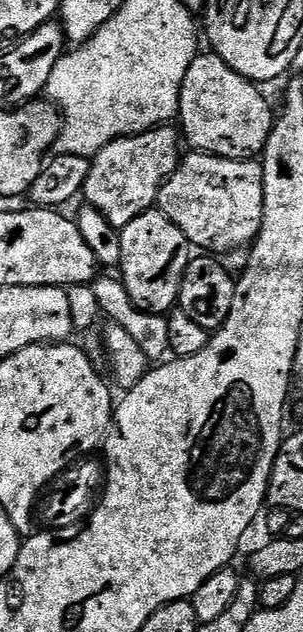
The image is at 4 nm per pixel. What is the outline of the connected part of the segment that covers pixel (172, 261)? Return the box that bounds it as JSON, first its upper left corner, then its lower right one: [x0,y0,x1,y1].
[120,208,192,314]

